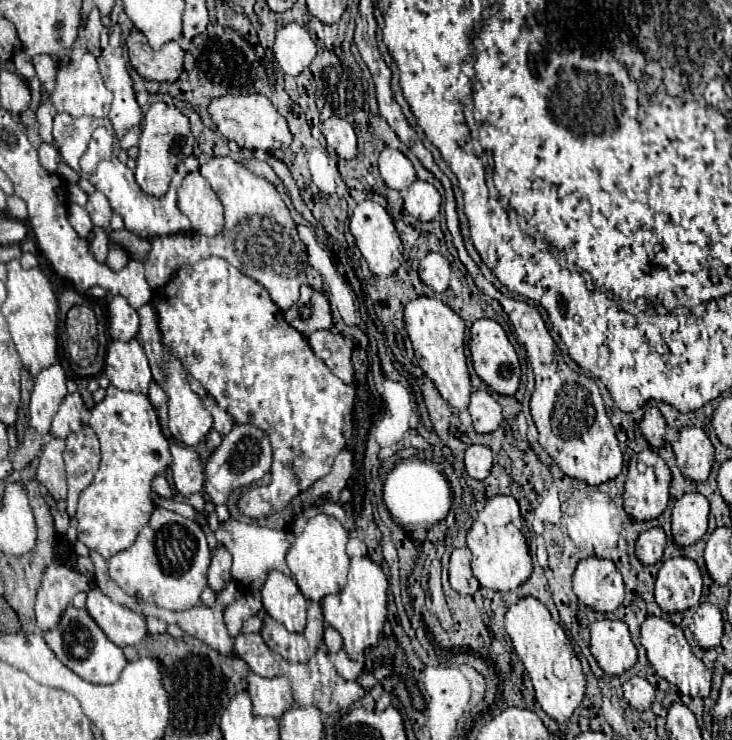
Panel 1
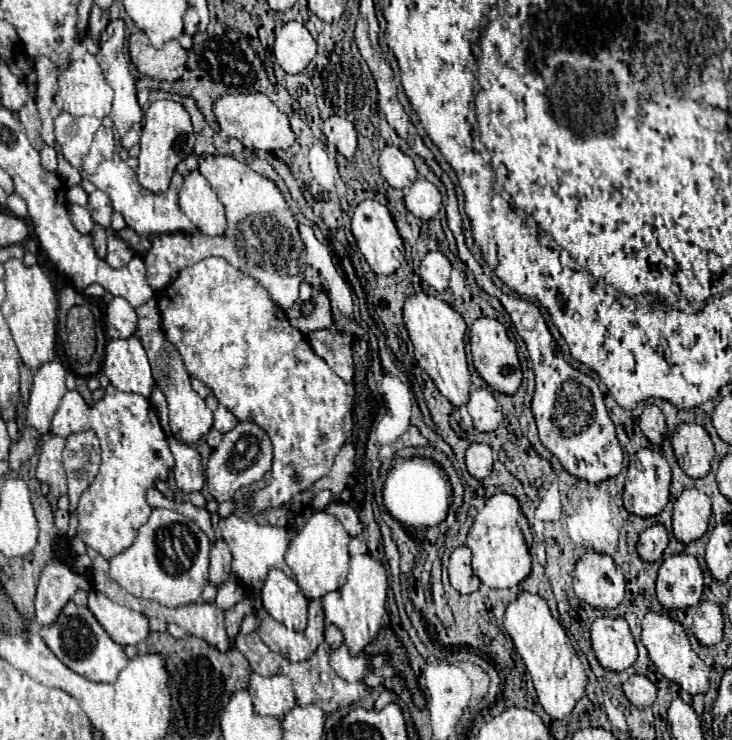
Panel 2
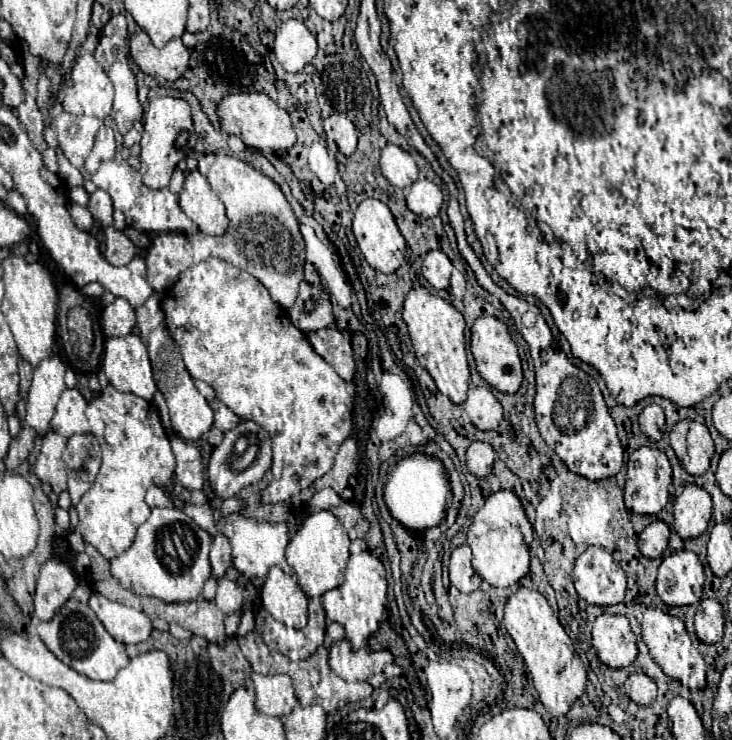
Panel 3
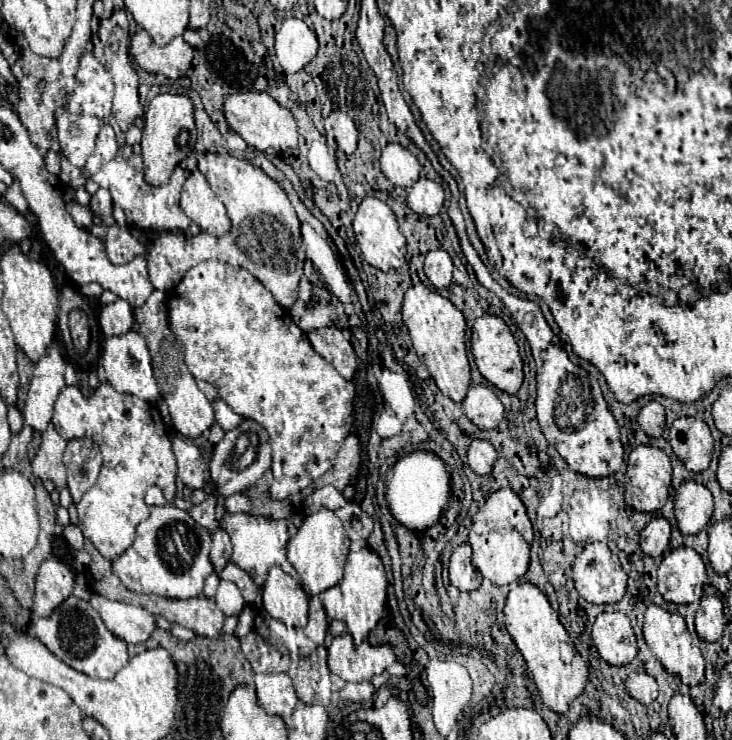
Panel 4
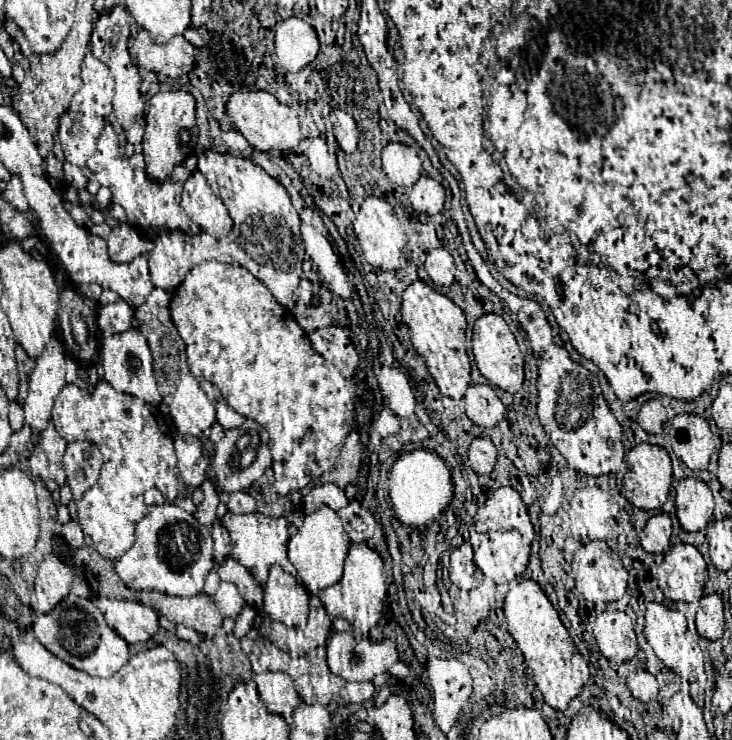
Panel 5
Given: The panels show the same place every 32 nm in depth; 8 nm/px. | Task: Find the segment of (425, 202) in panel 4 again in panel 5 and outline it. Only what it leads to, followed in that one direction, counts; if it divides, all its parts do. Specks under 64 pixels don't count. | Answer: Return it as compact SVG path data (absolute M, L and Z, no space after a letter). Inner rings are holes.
M420 176L412 190L408 192L408 202L416 212L436 214L442 208L444 192L442 188L428 176Z

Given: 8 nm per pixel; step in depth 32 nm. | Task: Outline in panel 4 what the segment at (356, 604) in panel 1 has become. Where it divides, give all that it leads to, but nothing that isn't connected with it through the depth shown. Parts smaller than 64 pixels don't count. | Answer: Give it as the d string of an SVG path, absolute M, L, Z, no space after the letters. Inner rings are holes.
M360 548L358 552L348 554L342 582L328 588L326 592L322 592L320 600L324 604L328 618L336 618L336 620L346 622L348 632L354 636L354 642L360 644L385 615L387 587L388 580L384 574L384 566L382 566L380 556L370 548Z

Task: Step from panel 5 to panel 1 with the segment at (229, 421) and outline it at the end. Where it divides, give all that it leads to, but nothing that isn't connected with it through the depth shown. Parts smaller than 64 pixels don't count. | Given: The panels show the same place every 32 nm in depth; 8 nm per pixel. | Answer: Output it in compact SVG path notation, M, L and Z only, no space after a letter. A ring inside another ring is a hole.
M204 396L202 400L204 400L204 406L210 410L210 414L214 418L214 430L220 432L220 434L228 434L236 424L234 418L226 410L222 410L212 396Z

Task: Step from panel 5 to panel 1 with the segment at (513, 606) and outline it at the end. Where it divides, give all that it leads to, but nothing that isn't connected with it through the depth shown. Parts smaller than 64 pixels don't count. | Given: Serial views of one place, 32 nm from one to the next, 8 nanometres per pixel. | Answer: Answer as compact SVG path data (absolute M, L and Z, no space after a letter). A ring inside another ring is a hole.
M524 596L516 604L512 604L506 610L504 624L508 636L512 638L516 654L520 656L520 660L526 666L526 672L530 674L536 692L536 702L550 718L564 722L582 702L586 688L586 676L582 672L582 664L570 640L566 638L566 632L558 622L552 620L548 608L534 596Z

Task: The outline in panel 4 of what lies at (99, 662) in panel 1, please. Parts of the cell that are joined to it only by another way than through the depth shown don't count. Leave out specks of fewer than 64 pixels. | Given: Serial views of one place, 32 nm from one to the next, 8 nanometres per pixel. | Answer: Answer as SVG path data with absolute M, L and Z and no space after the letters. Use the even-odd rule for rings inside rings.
M76 596L66 598L48 618L40 618L34 624L36 638L64 664L70 668L84 672L92 678L112 678L124 664L128 664L126 644L110 634L98 616L98 612L90 606L90 602L80 600Z

